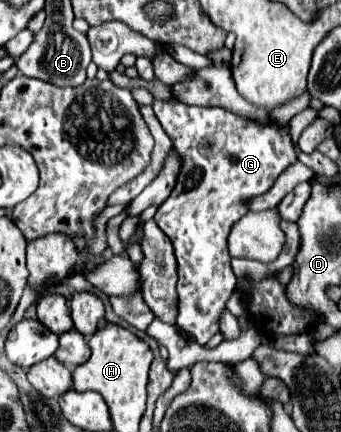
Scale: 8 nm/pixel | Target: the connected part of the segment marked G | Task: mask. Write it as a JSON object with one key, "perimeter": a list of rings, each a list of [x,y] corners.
{"perimeter":[[[154,100],[152,108],[164,132],[170,136],[174,150],[182,156],[178,182],[172,194],[158,206],[154,216],[156,224],[170,238],[178,260],[178,328],[196,338],[198,344],[206,344],[220,330],[220,318],[224,314],[226,300],[236,288],[236,276],[230,266],[232,256],[226,242],[228,230],[240,216],[248,212],[244,206],[246,200],[264,194],[274,184],[274,178],[278,178],[286,166],[296,162],[296,154],[288,130],[278,124],[262,126],[246,118],[238,118],[236,114],[230,114],[220,107],[189,106],[176,100]]]}

